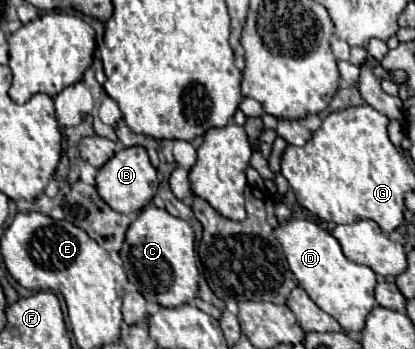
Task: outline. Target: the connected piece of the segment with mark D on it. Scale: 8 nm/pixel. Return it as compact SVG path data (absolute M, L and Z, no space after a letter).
M292 218L290 222L274 228L274 234L286 252L292 274L296 276L298 284L308 292L308 296L326 314L336 318L346 332L360 332L364 328L366 316L376 306L376 274L368 266L360 266L348 260L342 254L338 240L310 220Z

